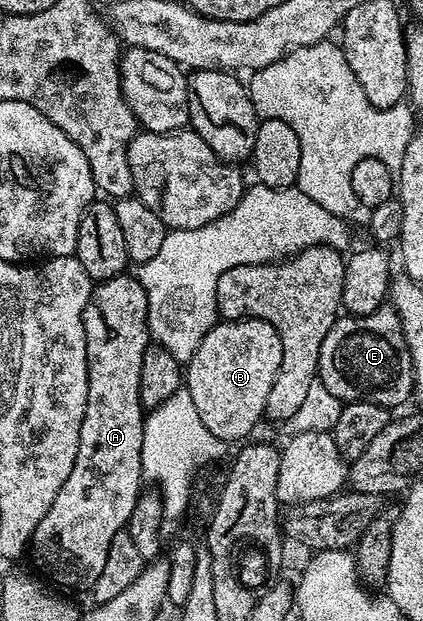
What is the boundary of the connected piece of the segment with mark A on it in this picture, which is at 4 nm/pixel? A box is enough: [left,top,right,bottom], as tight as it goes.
[30,274,150,589]

